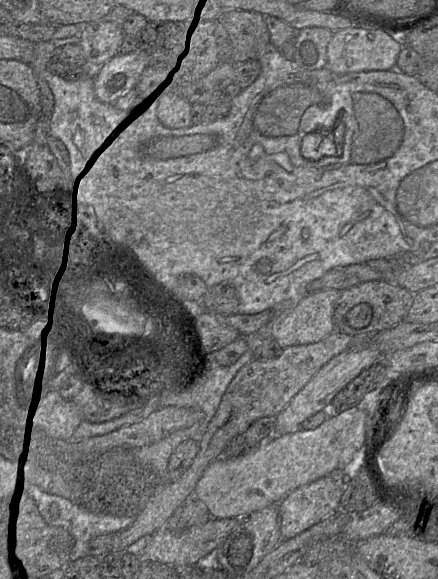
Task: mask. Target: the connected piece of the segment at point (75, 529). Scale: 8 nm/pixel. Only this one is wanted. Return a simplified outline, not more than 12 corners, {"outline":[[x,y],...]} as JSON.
{"outline":[[35,492],[49,524],[75,544],[71,561],[89,555],[89,543],[129,528],[134,517],[96,514],[69,499]]}

